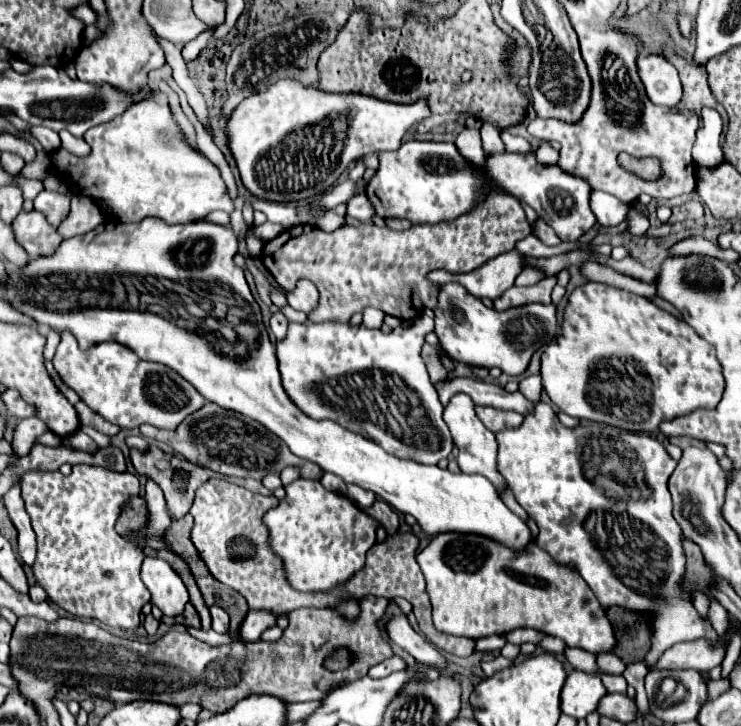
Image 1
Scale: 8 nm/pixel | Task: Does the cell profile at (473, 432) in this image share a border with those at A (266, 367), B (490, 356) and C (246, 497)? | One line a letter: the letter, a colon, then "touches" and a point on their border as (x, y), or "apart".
A: touches (486, 479)
B: apart
C: apart

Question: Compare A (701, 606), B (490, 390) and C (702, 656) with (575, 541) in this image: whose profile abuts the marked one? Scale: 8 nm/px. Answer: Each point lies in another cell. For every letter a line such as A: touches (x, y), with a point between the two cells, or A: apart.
A: touches (698, 612)
B: touches (532, 412)
C: touches (684, 642)

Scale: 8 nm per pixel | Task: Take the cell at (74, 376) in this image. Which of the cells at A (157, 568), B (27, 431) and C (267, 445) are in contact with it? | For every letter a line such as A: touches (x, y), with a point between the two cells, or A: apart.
A: apart
B: apart
C: touches (176, 426)

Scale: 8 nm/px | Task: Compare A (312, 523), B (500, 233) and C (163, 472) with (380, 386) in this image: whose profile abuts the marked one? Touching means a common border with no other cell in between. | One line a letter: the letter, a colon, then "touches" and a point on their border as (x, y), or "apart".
A: apart
B: touches (328, 321)
C: apart

